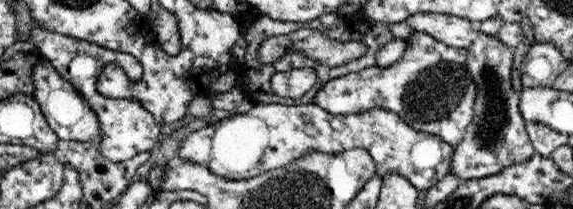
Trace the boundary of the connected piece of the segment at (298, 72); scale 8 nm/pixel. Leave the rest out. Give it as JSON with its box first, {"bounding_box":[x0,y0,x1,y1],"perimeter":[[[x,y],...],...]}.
{"bounding_box":[270,69,317,98],"perimeter":[[[291,69],[285,72],[277,71],[270,78],[275,94],[287,98],[301,98],[317,82],[314,69]]]}

